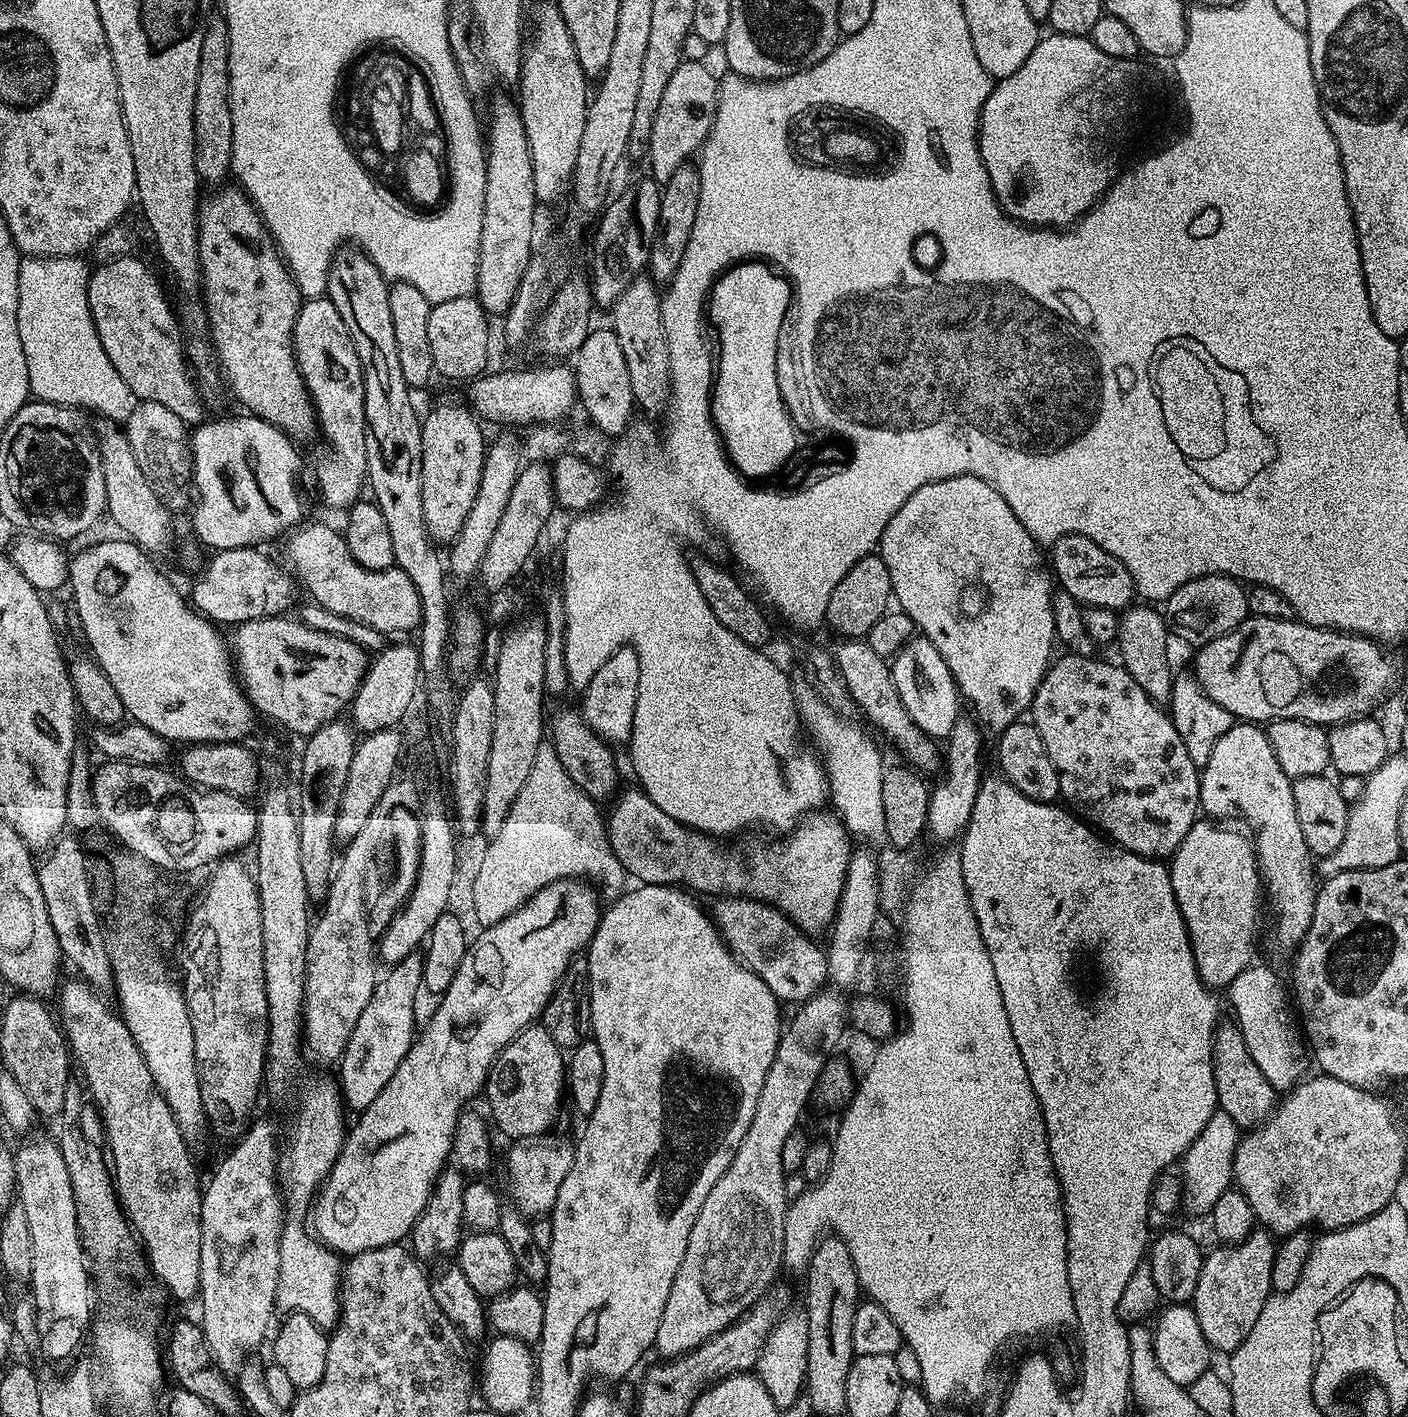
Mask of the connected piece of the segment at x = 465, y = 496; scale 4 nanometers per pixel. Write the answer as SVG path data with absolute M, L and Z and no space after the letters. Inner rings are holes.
M440 404L423 417L422 430L422 514L429 537L437 545L452 544L474 505L482 478L486 440L481 421L471 407Z

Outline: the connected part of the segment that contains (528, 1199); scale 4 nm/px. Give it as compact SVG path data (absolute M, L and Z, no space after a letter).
M557 1134L543 1136L525 1136L517 1139L516 1144L508 1152L508 1188L512 1191L511 1203L528 1218L551 1213L554 1202L558 1198L558 1186L562 1186L562 1178L570 1174L573 1141L563 1140Z

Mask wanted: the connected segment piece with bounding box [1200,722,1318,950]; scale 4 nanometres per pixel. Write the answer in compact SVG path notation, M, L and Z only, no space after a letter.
M1236 722L1230 730L1226 730L1226 734L1222 734L1222 738L1218 738L1214 750L1210 753L1210 762L1206 762L1206 766L1200 774L1200 806L1205 817L1211 818L1216 822L1228 822L1224 820L1245 820L1252 827L1252 832L1256 835L1254 839L1254 851L1256 853L1256 866L1260 869L1263 887L1266 889L1266 896L1272 899L1272 912L1276 915L1276 940L1284 948L1289 950L1295 949L1304 940L1306 930L1310 930L1310 922L1314 918L1314 902L1316 901L1316 893L1318 891L1317 881L1312 881L1312 872L1314 876L1314 857L1308 851L1306 846L1306 838L1302 838L1302 826L1298 826L1298 810L1294 810L1294 790L1292 789L1292 780L1282 770L1282 766L1278 766L1278 758L1274 758L1274 750L1270 746L1270 738L1267 731L1259 723L1256 722Z

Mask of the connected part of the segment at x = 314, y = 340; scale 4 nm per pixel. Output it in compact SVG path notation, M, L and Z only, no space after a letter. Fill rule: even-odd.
M308 298L301 303L300 313L296 319L296 325L292 331L292 346L296 350L296 364L300 368L300 376L304 379L304 389L308 395L312 397L312 406L316 409L316 422L318 425L319 435L324 435L326 443L332 447L332 452L336 456L328 456L316 468L316 484L320 487L320 496L332 508L347 509L349 506L361 499L362 493L366 488L366 477L368 475L368 467L366 466L366 414L364 413L364 375L360 369L358 362L358 354L354 350L354 342L350 338L350 334L346 330L346 322L342 322L342 314L338 314L338 310L334 310L334 302L330 302L326 298Z

